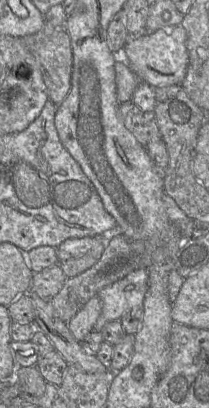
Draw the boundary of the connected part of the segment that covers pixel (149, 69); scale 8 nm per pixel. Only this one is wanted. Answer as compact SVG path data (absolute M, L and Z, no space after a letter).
M180 24L148 35L129 35L121 56L139 79L153 88L180 85L189 65L186 31Z

